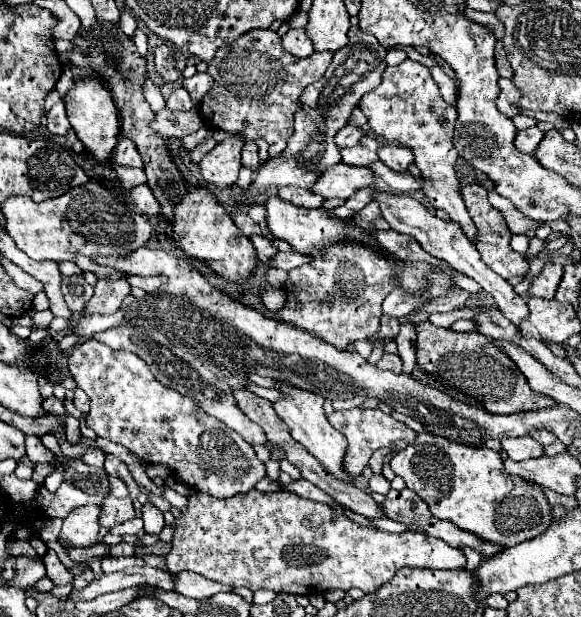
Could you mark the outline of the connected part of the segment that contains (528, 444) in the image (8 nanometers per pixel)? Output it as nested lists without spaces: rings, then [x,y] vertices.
[[[529,435],[517,437],[517,439],[503,439],[501,445],[503,445],[503,449],[507,451],[507,457],[513,459],[513,461],[525,461],[525,459],[541,457],[541,455],[543,455],[541,443],[537,443],[537,441],[531,439]]]

